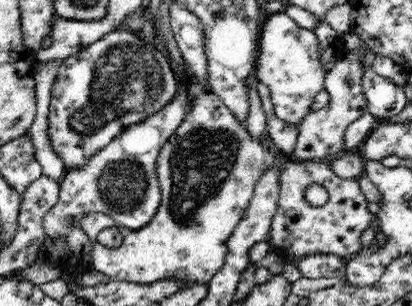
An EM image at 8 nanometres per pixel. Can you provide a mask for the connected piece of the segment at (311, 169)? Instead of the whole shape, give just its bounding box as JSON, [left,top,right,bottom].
[268,159,387,260]

